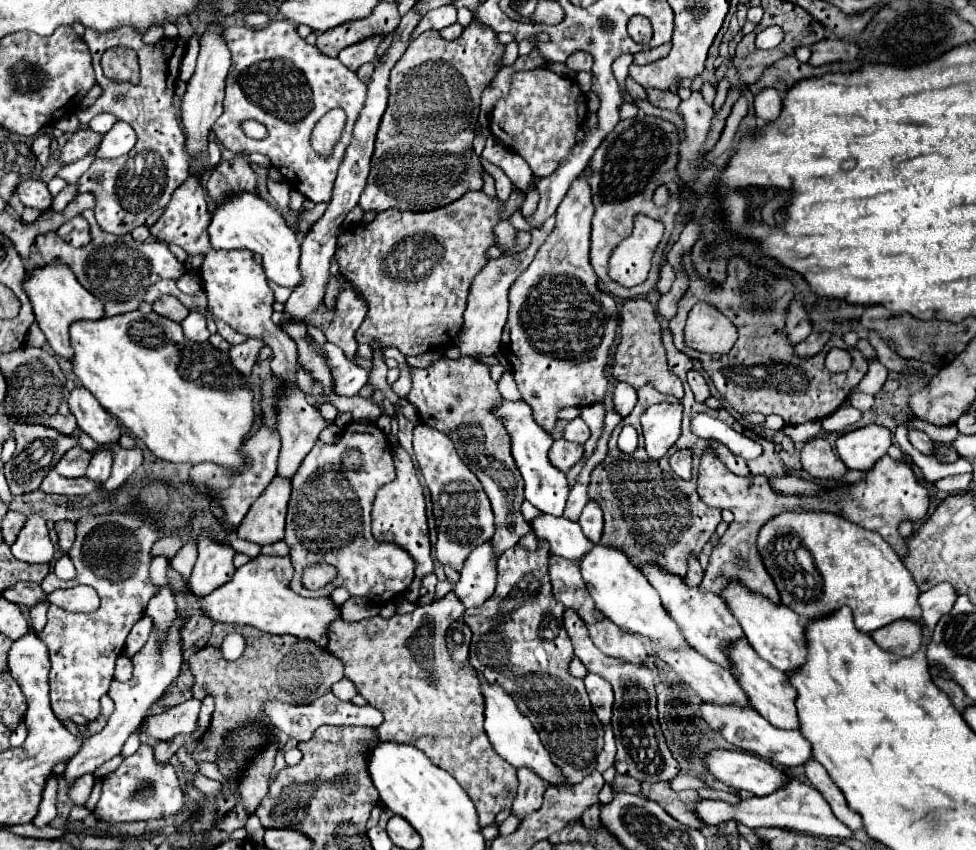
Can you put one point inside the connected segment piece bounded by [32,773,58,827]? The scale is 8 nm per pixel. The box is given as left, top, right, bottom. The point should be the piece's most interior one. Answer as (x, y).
(47, 811)

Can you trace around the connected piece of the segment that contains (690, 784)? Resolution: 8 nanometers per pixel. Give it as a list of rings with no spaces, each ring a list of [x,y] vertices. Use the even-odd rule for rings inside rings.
[[[676,775],[670,783],[672,783],[672,787],[676,791],[680,791],[680,789],[702,789],[702,787],[708,787],[704,781],[694,779],[694,777],[684,777],[684,775]]]

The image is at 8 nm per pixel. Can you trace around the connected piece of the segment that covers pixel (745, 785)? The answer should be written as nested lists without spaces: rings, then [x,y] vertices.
[[[712,749],[702,757],[702,765],[728,787],[750,791],[756,797],[770,795],[786,785],[786,775],[782,771],[746,751]]]

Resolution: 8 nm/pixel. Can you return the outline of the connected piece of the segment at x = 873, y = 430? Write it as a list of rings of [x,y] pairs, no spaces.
[[[872,423],[838,437],[836,451],[848,469],[868,471],[882,455],[886,455],[890,445],[892,431]]]

